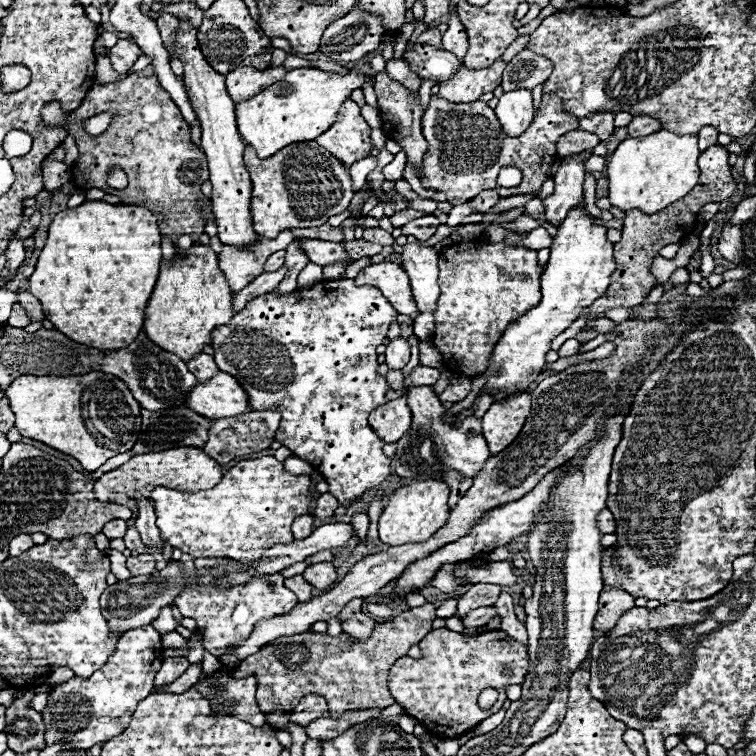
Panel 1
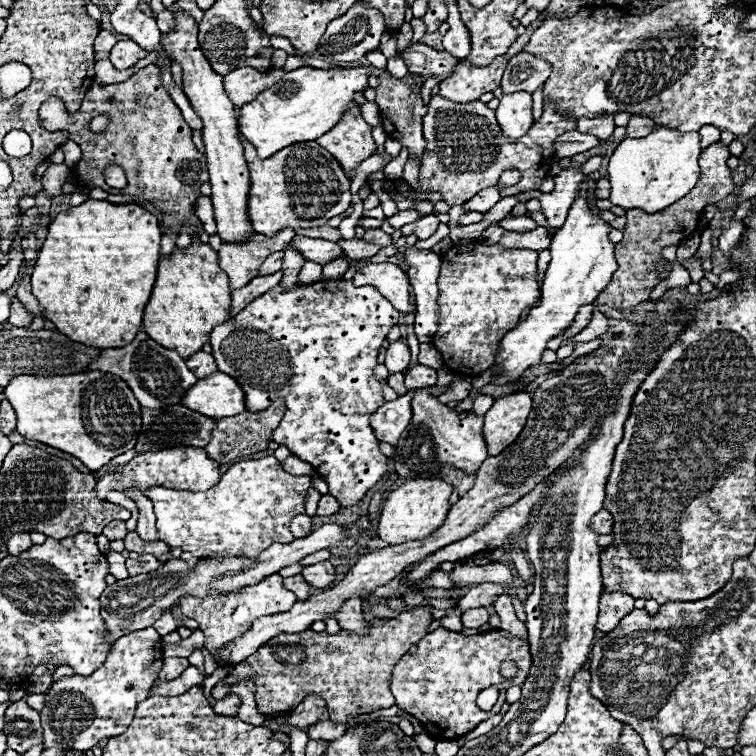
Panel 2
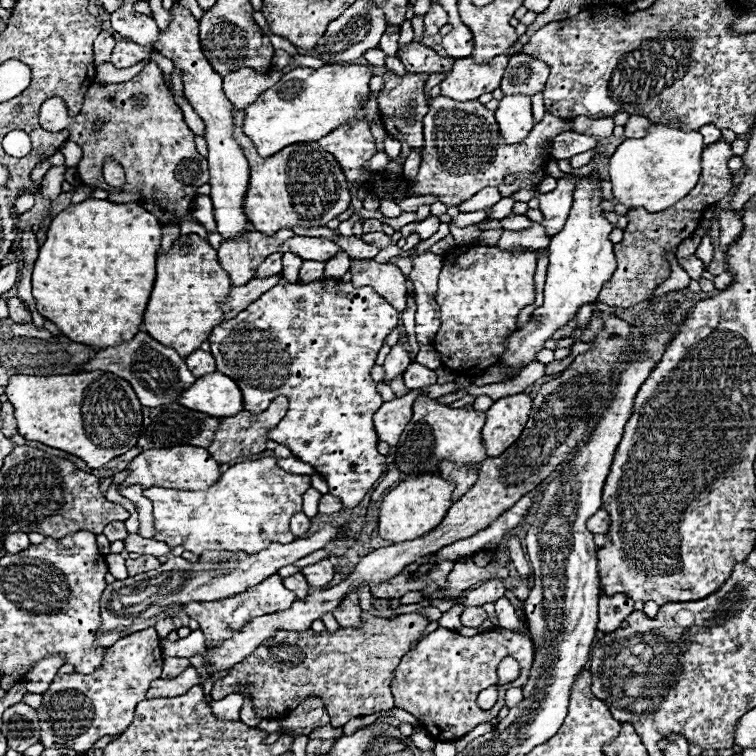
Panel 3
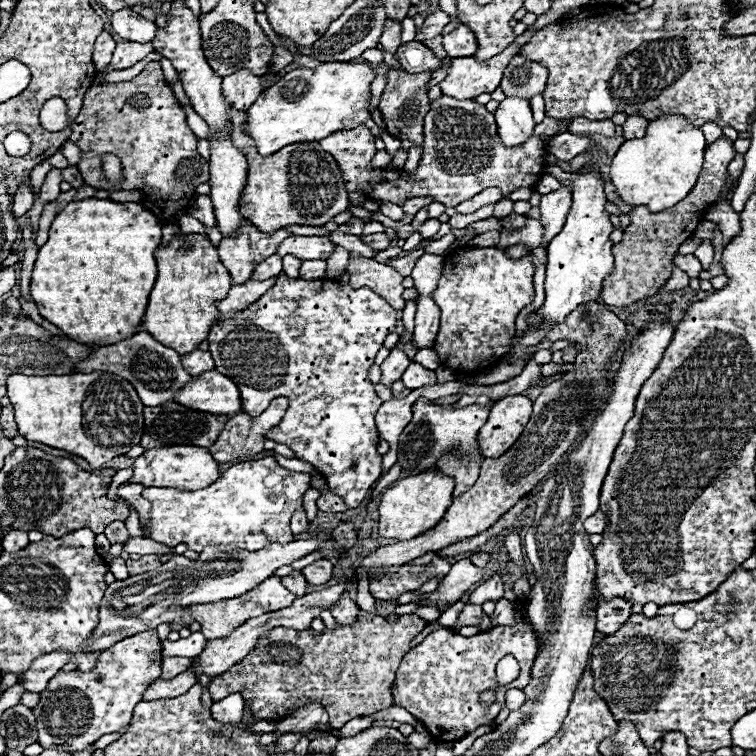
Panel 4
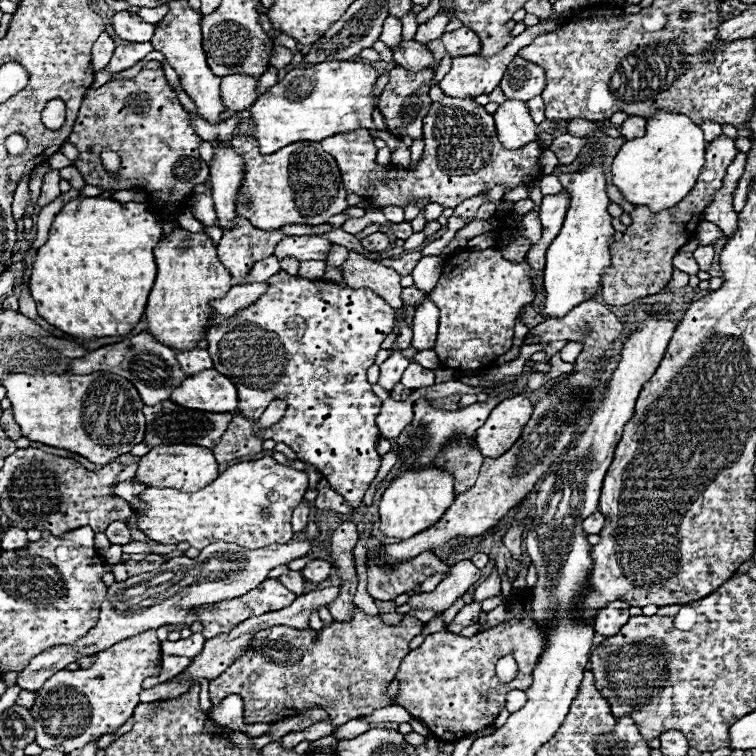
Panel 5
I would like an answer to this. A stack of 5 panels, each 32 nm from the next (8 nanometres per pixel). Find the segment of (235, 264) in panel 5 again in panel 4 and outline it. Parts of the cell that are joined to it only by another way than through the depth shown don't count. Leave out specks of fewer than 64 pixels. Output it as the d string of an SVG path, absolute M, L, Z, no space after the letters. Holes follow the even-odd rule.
M242 220L242 226L232 236L224 236L218 246L220 262L228 268L234 284L244 284L252 268L260 262L272 256L278 248L278 244L288 238L286 230L276 230L272 234L260 232L248 224L248 220Z

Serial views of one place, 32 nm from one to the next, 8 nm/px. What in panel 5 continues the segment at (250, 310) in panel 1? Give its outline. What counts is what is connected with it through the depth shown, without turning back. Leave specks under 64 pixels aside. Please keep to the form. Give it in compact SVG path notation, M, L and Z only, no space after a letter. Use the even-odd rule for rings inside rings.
M282 270L268 278L268 290L256 302L206 332L214 370L230 378L236 386L240 400L238 412L244 418L252 420L252 424L258 422L268 404L276 398L284 400L290 410L278 424L258 430L256 436L260 440L284 442L290 446L302 462L316 466L352 508L362 504L362 498L380 468L380 454L376 452L380 430L374 418L378 416L382 402L374 396L372 386L366 380L366 370L374 364L382 340L392 332L394 320L396 310L368 288L340 288L332 282L290 276Z

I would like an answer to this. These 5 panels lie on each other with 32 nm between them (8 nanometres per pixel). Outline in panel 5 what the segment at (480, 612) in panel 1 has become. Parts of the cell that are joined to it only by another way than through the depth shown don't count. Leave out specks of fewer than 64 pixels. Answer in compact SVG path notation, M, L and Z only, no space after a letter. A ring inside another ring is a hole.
M478 602L466 604L466 606L464 606L456 616L454 616L454 620L452 620L450 624L444 626L444 630L452 632L452 634L460 634L462 628L476 624L478 618L480 618L480 604L478 604Z

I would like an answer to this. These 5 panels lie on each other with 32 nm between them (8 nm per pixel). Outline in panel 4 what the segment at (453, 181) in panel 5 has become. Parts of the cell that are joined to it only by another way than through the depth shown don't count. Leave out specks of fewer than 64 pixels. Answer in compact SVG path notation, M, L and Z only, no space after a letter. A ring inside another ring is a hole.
M442 96L430 104L430 112L424 118L424 154L416 168L416 174L406 174L404 170L374 168L372 158L376 154L374 136L366 126L354 130L340 130L332 136L320 140L322 148L330 152L344 176L348 192L362 192L378 204L392 202L402 206L410 198L430 196L448 208L456 208L460 202L476 196L490 186L508 186L508 192L526 186L524 174L532 176L532 186L544 176L544 136L556 136L560 132L560 122L554 118L544 118L536 124L534 136L516 148L506 148L496 132L494 116L476 100L452 100Z

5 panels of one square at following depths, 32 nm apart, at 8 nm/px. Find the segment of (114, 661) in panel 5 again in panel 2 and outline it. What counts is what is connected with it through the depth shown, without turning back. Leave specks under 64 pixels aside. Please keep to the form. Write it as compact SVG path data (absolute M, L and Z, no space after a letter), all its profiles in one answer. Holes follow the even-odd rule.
M150 626L118 638L106 656L106 662L92 676L72 674L52 682L44 698L44 708L40 710L44 746L52 748L52 744L62 744L86 752L102 738L124 732L134 718L136 704L148 696L160 668L162 644L158 632Z

